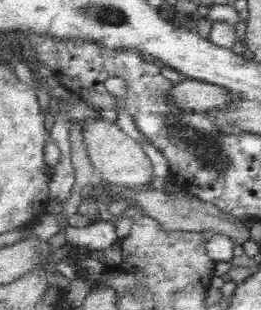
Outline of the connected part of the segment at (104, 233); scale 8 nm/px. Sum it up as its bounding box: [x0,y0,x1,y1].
[63,219,117,250]

